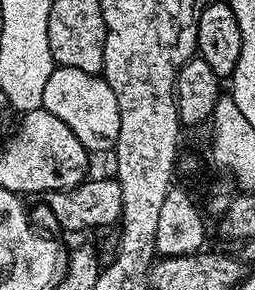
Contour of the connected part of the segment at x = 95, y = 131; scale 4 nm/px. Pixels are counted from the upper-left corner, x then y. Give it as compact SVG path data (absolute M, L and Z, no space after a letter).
M56 66L43 90L42 108L61 119L88 152L109 152L119 135L119 105L115 93L102 76L78 68Z

